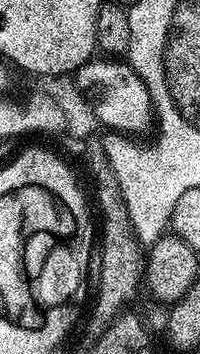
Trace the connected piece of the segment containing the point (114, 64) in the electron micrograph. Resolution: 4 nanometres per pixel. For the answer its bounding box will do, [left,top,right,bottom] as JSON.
[75,58,154,134]

